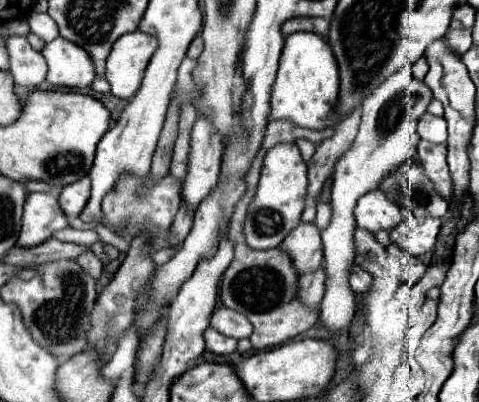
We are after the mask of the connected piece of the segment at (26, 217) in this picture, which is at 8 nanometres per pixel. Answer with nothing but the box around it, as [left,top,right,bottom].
[17,194,67,248]

